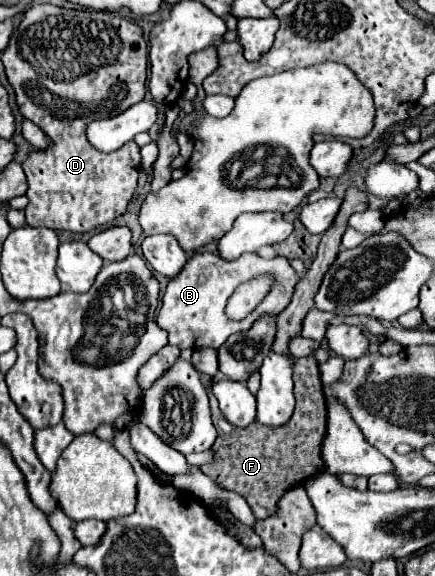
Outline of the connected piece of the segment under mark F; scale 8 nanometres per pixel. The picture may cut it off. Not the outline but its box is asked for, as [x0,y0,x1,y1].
[200,356,326,518]

